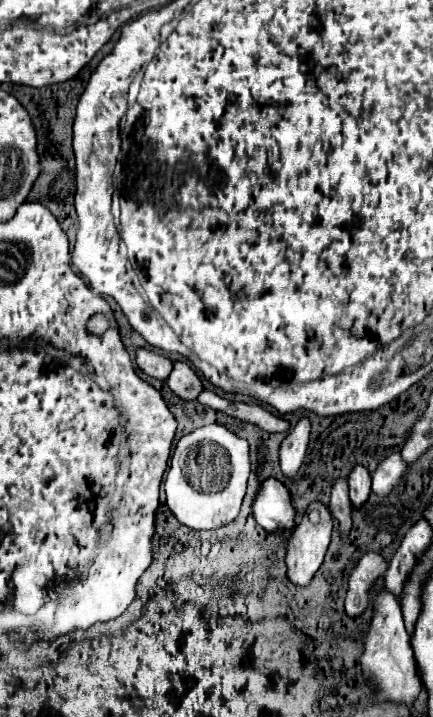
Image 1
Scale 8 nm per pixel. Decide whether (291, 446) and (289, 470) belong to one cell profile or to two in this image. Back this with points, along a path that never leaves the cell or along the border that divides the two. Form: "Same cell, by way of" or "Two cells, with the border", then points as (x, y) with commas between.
Same cell, by way of (289, 458)

